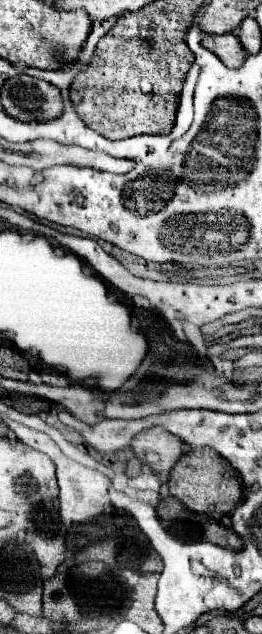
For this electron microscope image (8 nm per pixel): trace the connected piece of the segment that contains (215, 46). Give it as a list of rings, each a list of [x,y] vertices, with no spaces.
[[[226,33],[226,35],[204,35],[202,45],[206,49],[210,49],[212,53],[216,53],[216,57],[226,67],[238,67],[244,61],[244,57],[246,57],[246,51],[242,49],[240,41],[232,33]]]

